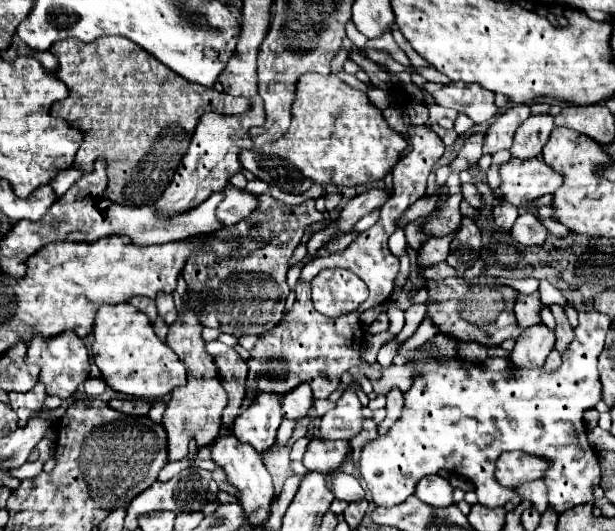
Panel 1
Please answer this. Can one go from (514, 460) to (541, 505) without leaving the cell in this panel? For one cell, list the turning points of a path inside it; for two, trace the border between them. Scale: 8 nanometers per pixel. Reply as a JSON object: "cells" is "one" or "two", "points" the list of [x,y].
{"cells":"two","points":[[516,488],[520,487],[521,485],[524,485],[525,483],[530,483],[536,480],[543,480]]}

